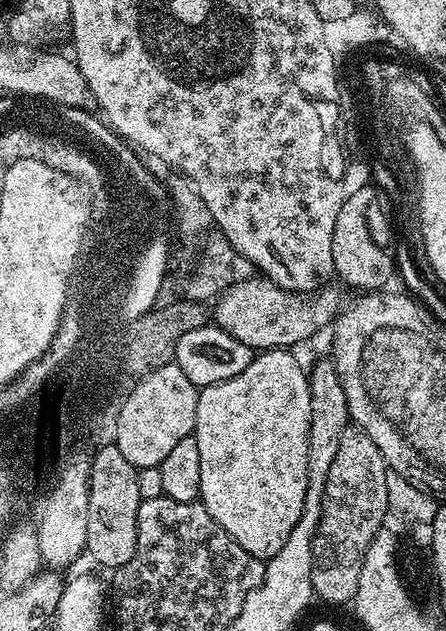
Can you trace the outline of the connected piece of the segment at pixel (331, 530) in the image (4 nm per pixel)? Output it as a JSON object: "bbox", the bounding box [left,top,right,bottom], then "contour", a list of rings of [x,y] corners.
{"bbox":[312,426,388,604],"contour":[[[348,426],[326,477],[322,517],[312,546],[312,594],[317,600],[348,604],[355,600],[367,550],[383,528],[387,471],[388,462],[378,453],[378,445],[360,427]]]}

